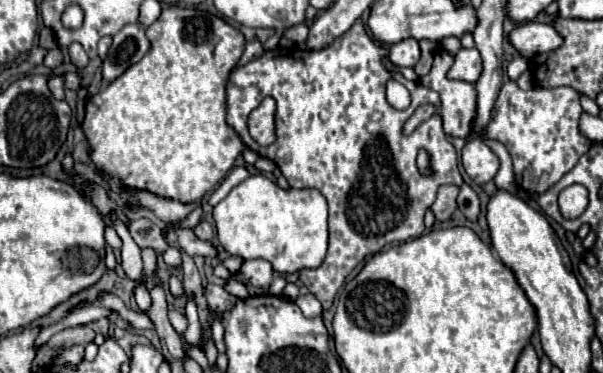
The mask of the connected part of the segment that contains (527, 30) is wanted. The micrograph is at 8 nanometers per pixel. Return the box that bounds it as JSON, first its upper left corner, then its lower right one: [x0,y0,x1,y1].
[508,22,562,58]

